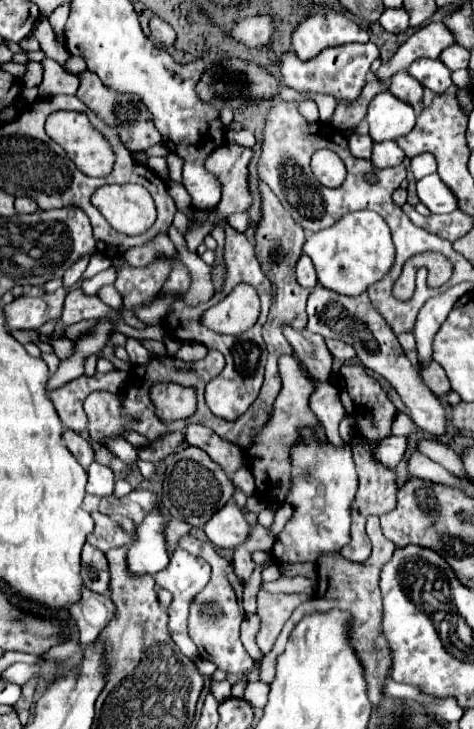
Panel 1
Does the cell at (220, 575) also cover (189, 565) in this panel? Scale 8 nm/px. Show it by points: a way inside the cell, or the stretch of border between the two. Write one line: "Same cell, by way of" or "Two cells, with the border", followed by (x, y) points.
Two cells, with the border (178, 547), (199, 558), (203, 558), (211, 566), (210, 581), (191, 601), (187, 622)

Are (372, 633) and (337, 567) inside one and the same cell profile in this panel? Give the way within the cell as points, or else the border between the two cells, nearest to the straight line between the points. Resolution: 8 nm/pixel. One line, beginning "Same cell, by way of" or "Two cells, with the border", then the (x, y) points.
Same cell, by way of (373, 608)

